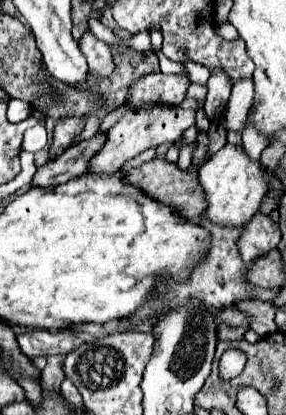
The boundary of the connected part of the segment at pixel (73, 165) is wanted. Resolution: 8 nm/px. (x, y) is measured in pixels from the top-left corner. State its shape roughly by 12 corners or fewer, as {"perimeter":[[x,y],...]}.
{"perimeter":[[106,133],[72,145],[42,165],[36,187],[56,187],[86,171]]}

